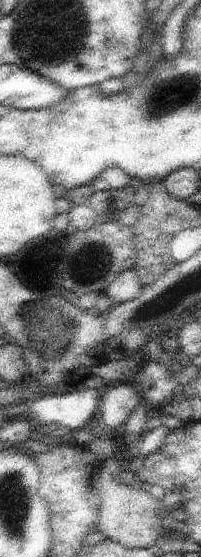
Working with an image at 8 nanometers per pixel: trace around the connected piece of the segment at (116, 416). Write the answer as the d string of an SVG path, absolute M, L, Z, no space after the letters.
M135 382L129 384L119 384L119 386L111 386L107 390L107 394L101 398L99 404L99 418L105 422L107 428L115 430L123 424L127 424L133 408L141 402L141 394L135 386Z

